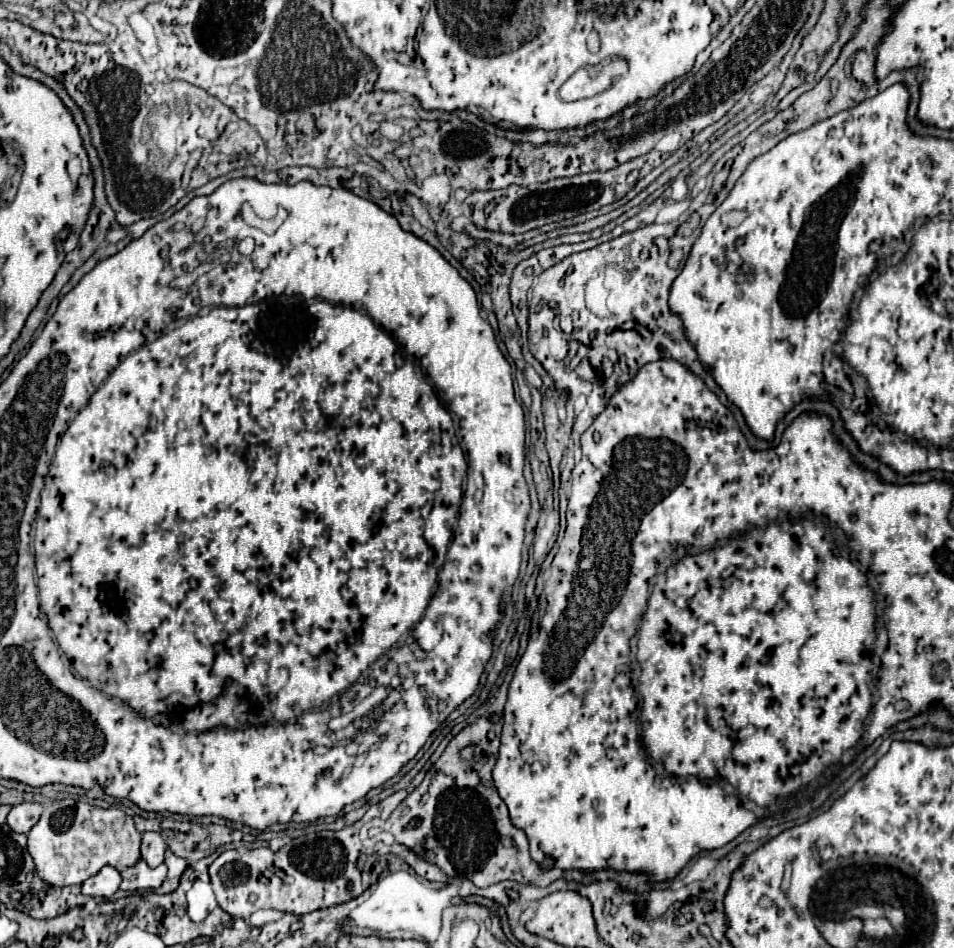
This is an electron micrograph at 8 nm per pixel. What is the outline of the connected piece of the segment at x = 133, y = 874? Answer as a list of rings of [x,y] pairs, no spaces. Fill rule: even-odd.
[[[138,861],[134,867],[122,873],[122,889],[158,889],[166,879],[166,865],[148,867],[146,861]]]

